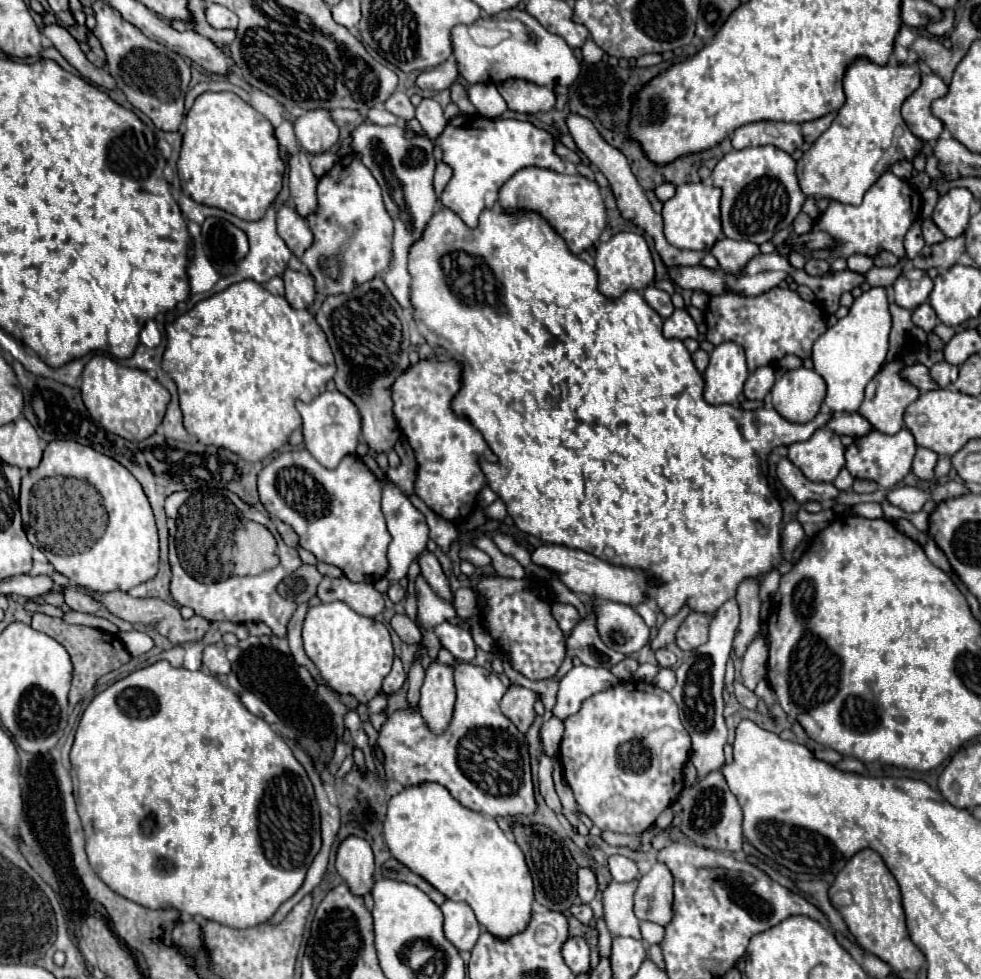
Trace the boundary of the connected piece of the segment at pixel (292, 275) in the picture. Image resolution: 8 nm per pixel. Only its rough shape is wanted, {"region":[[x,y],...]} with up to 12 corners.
{"region":[[285,268],[285,298],[293,308],[315,300],[313,276]]}

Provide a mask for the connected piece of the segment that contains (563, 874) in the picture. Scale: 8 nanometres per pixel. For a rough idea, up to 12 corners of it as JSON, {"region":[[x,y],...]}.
{"region":[[513,824],[535,900],[567,912],[577,864],[543,824]]}

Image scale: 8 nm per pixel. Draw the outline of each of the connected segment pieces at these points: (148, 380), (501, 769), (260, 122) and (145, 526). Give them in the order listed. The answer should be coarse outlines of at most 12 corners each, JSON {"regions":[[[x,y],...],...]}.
{"regions":[[[93,356],[81,398],[95,422],[149,438],[169,392],[147,372]],[[453,666],[457,702],[435,736],[399,710],[377,744],[385,776],[435,782],[485,816],[535,812],[507,686]],[[233,92],[185,118],[181,188],[261,220],[285,162],[271,122]],[[49,442],[31,528],[95,592],[155,578],[159,537],[117,460]]]}

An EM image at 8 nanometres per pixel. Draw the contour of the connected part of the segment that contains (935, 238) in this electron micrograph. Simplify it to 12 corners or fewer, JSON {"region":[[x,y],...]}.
{"region":[[927,218],[923,220],[923,240],[927,246],[943,242],[943,232]]}

